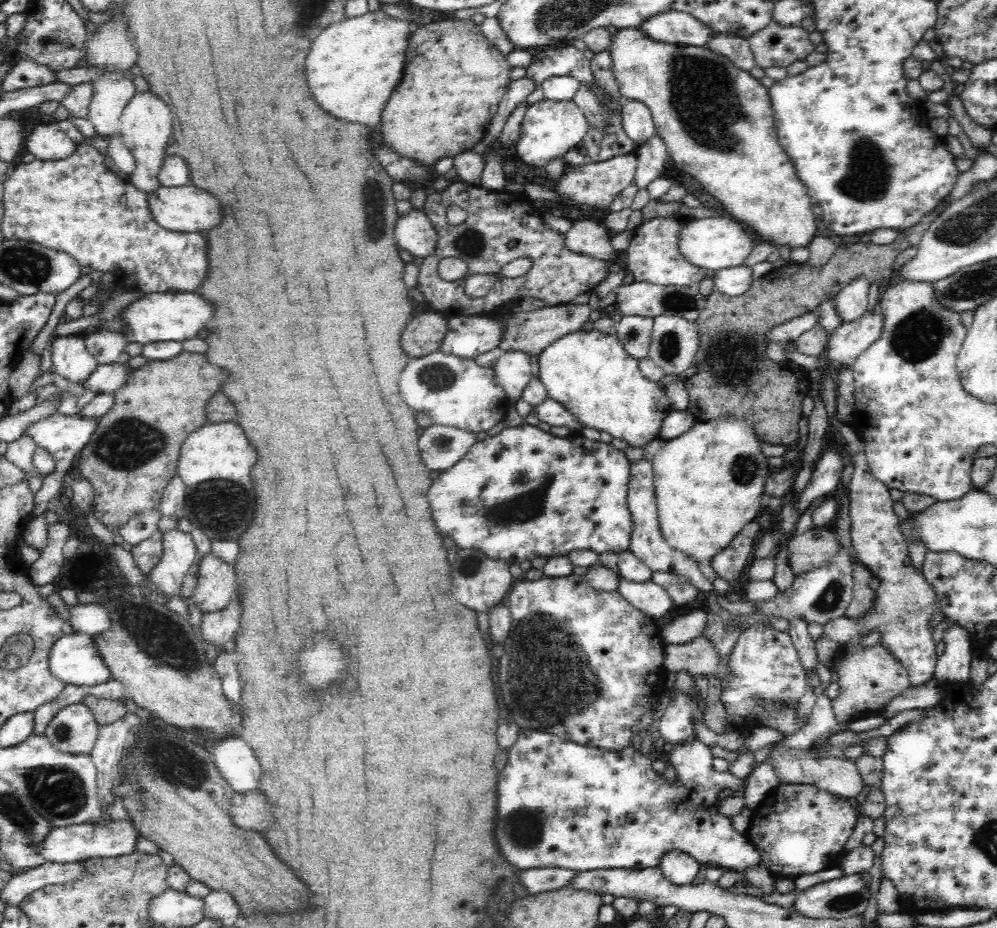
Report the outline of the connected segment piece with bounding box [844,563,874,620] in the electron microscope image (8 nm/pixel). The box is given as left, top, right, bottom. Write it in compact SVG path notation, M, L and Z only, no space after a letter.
M862 563L853 566L853 597L845 618L860 619L871 610L870 606L874 604L874 590L868 587L868 582L872 579L872 574Z

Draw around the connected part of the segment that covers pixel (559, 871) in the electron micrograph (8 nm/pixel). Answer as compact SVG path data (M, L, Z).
M529 868L518 870L518 882L524 886L528 895L535 895L542 892L559 890L566 887L575 870L566 868Z

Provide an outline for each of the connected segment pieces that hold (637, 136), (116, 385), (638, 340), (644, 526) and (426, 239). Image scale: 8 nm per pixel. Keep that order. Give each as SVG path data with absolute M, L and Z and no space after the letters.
M623 99L620 106L620 116L622 129L635 146L646 144L656 134L653 117L644 103Z
M116 361L112 364L98 364L90 372L90 376L79 384L84 389L93 390L97 394L113 394L127 383L133 372L134 369L127 366L127 363L122 364Z
M626 315L616 323L615 335L624 350L633 359L641 361L649 356L652 326L653 320L650 316Z
M642 458L631 466L628 496L626 498L630 511L630 522L632 523L628 550L632 551L652 572L660 571L684 576L697 589L708 590L708 592L714 590L714 583L710 583L700 573L697 560L686 556L682 552L677 552L663 539L658 520L653 463L649 463Z
M412 209L399 217L395 224L395 239L399 248L423 259L432 256L438 244L437 230L420 209Z

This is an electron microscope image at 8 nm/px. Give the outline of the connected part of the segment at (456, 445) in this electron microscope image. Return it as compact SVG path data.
M432 424L418 438L420 458L428 470L447 471L476 442L474 433L456 427Z

